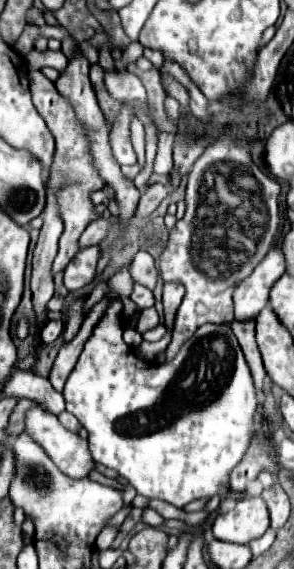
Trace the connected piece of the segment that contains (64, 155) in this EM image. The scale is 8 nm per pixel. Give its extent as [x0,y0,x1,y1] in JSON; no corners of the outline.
[27,70,105,276]

